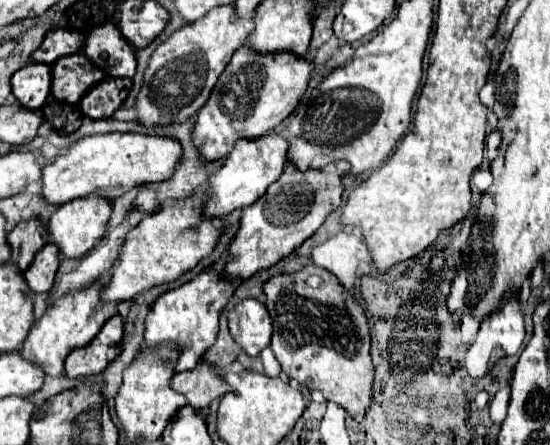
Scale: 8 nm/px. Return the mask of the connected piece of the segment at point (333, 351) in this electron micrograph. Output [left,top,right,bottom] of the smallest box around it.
[264,264,374,416]

